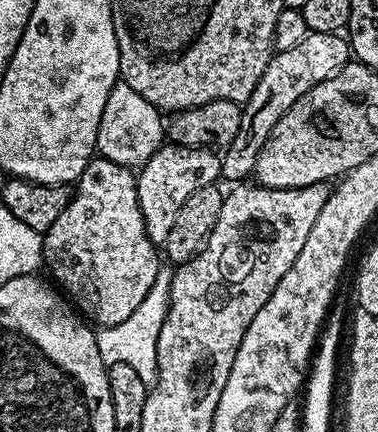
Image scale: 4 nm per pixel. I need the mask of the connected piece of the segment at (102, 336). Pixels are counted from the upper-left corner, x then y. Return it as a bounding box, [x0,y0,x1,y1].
[96,266,174,386]

